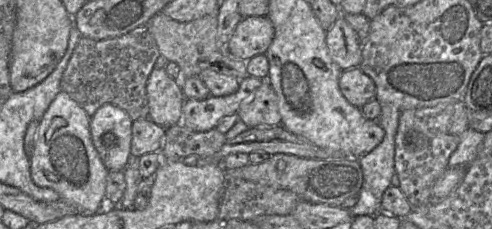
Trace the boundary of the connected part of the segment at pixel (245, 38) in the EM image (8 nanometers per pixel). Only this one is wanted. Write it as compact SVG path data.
M267 16L242 18L226 49L234 58L247 62L257 55L265 54L274 35L274 26Z

